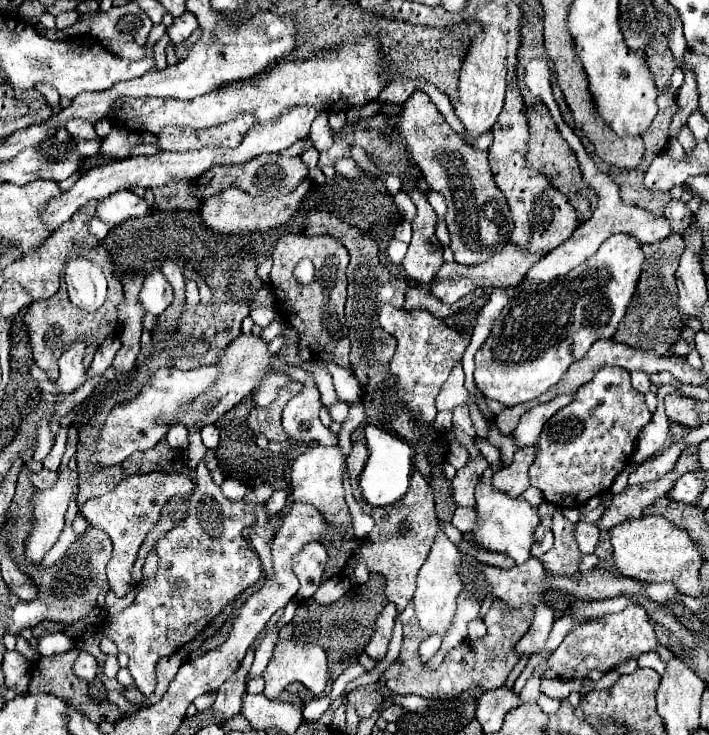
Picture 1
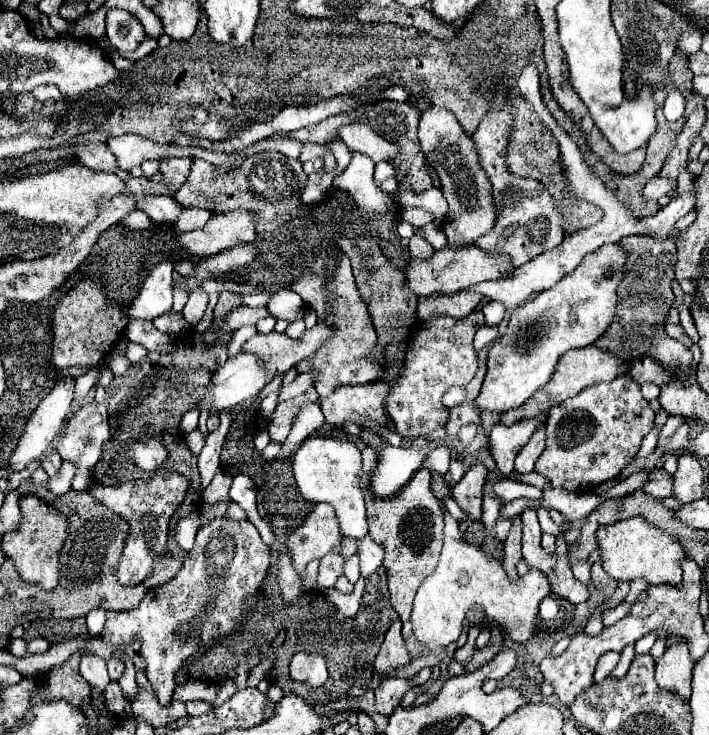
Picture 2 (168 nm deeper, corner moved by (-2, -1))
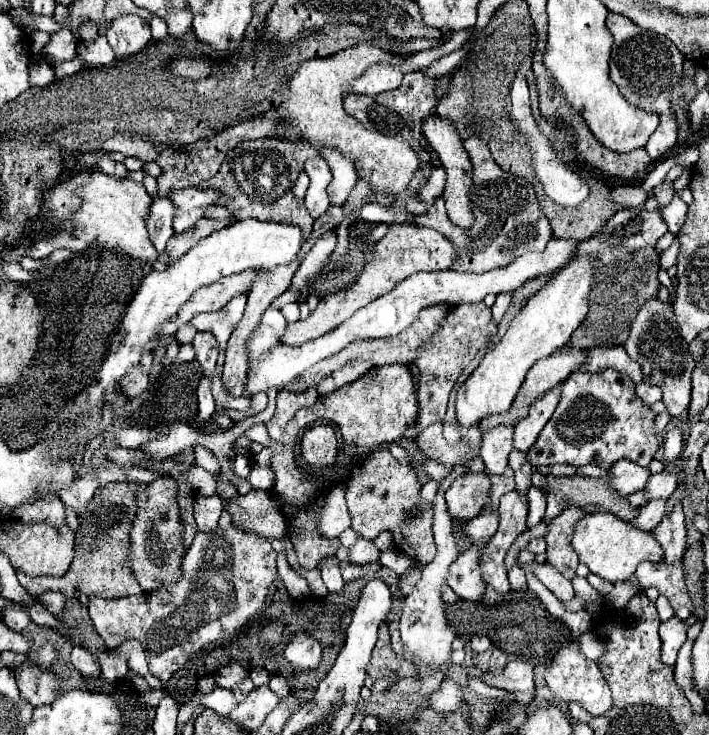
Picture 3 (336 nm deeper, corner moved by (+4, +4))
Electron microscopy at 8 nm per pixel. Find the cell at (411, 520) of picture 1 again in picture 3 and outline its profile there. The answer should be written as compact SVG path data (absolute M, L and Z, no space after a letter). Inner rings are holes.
M388 449L374 451L366 459L358 475L354 475L348 483L346 503L352 519L352 529L356 529L362 537L378 537L380 531L390 531L394 535L394 545L416 561L416 569L412 571L412 575L400 581L402 593L408 595L420 579L422 567L426 567L436 555L430 521L432 505L420 497L420 483L414 467L396 461Z

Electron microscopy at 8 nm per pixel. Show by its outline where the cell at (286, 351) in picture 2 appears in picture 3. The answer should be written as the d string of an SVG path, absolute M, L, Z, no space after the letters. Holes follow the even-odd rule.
M390 225L388 233L372 247L372 251L366 253L366 263L360 271L360 275L354 279L354 283L338 293L326 295L320 299L318 307L310 313L308 319L300 319L296 323L290 323L284 341L286 345L302 345L304 341L310 341L314 337L320 337L332 329L336 329L340 323L344 323L348 317L352 317L358 309L366 307L380 295L388 293L394 289L396 283L404 281L416 271L442 271L450 269L452 261L456 259L456 249L454 245L438 231L428 229L428 227L418 227L418 225Z

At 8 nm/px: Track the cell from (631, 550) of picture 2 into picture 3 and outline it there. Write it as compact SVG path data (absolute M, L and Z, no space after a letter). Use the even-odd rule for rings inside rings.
M590 513L582 517L572 535L572 549L578 553L580 561L590 569L590 573L610 583L630 579L638 563L642 561L660 563L664 559L664 551L660 543L652 537L652 533L634 529L630 527L630 523L620 521L618 517L608 515L608 513Z

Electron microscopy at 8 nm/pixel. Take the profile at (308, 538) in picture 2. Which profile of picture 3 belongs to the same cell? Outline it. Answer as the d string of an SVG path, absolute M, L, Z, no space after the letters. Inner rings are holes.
M334 487L326 497L326 505L324 505L320 521L318 521L318 531L322 537L334 539L348 527L350 527L350 517L348 517L348 509L346 509L344 489Z

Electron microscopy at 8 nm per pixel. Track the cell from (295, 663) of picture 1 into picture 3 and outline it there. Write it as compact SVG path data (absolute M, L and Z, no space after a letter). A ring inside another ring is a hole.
M296 633L288 641L284 653L286 653L286 659L292 665L298 665L302 669L314 669L320 663L322 647L320 647L320 643L314 637L310 637L306 633Z

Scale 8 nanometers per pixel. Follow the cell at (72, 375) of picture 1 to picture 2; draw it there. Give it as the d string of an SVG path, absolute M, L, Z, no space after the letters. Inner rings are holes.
M66 376L66 378L62 378L62 380L52 388L52 392L38 404L38 408L36 408L36 410L32 412L32 416L28 418L26 428L24 428L24 434L20 436L16 450L12 452L12 456L10 456L10 460L8 460L8 466L6 466L8 472L20 472L20 470L24 470L30 462L42 460L42 456L46 454L46 450L50 450L54 436L64 428L64 422L66 422L66 418L68 418L68 410L70 410L72 400L74 400L74 378L72 378L72 376Z

